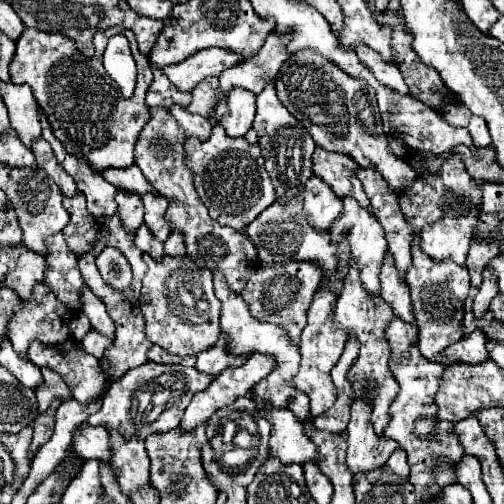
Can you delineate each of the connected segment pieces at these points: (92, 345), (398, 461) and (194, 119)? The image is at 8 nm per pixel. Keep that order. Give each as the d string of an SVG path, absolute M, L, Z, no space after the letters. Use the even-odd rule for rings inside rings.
M91 330L91 332L83 338L83 342L81 342L83 350L85 350L85 352L89 352L91 356L95 356L97 360L101 360L101 358L103 358L105 350L107 350L111 344L113 344L113 342L111 342L109 338L101 336L101 334L99 334L99 332L95 332L95 330Z
M395 450L385 466L391 468L391 472L395 472L403 480L409 476L409 464L407 464L407 456L403 450Z
M171 106L171 116L177 120L177 124L185 130L187 138L199 138L199 140L207 140L211 134L211 122L199 114L191 114L181 106Z

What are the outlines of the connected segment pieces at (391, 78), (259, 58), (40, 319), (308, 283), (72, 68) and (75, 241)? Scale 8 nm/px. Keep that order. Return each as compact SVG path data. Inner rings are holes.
M359 44L359 48L355 48L355 54L359 54L359 56L357 56L359 62L365 64L381 84L397 90L397 92L403 94L403 96L409 94L409 88L407 88L407 84L405 84L399 68L397 68L395 64L385 62L379 54L375 54L375 52L373 52L371 48L367 48L365 44Z
M271 32L257 56L227 68L219 76L219 98L227 98L229 92L237 86L259 94L275 78L281 64L289 58L289 52L285 50L287 42L289 36L275 36L275 32Z
M37 284L33 288L33 296L27 304L21 304L13 316L13 320L9 322L9 332L7 332L7 338L11 340L15 352L23 358L27 358L27 350L29 350L29 344L33 340L45 344L45 346L53 346L53 344L61 344L65 342L71 332L69 332L69 320L73 318L73 314L49 292L49 288L45 284Z
M287 262L287 264L267 264L257 268L251 278L247 280L241 296L249 308L249 312L261 320L271 322L277 326L283 326L291 340L299 344L299 334L307 324L307 308L313 300L313 294L323 278L323 272L319 272L319 266L311 262Z
M27 28L17 40L17 52L9 66L13 84L29 84L37 104L47 116L53 134L65 150L87 160L93 172L103 174L107 168L129 168L133 164L133 148L151 114L145 104L145 94L153 82L149 58L133 48L137 62L137 86L131 98L123 98L119 86L107 76L101 52L85 58L73 40L61 34L39 32ZM51 48L57 48L51 50ZM65 64L65 66L63 66Z
M83 194L73 196L73 198L63 198L63 206L71 214L67 228L63 228L63 236L69 244L69 248L75 252L75 256L81 258L83 254L89 254L95 248L100 225L87 212Z

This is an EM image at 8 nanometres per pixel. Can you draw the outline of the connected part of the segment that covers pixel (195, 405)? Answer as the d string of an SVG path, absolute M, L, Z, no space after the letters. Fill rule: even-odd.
M253 354L243 366L239 366L239 368L227 368L227 372L221 372L221 374L211 382L211 386L209 386L207 390L203 390L203 392L199 392L199 394L193 396L191 404L189 404L187 410L185 410L185 416L183 416L181 424L179 424L179 428L181 428L183 432L189 432L189 430L197 428L199 424L205 424L219 408L229 406L229 404L233 404L239 396L249 394L251 388L257 384L257 380L263 380L263 378L273 370L273 366L275 366L275 362L273 362L271 356Z

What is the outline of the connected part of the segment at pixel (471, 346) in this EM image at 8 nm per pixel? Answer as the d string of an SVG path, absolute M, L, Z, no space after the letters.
M481 330L471 332L467 338L451 344L451 348L447 348L447 352L443 352L443 356L447 356L447 360L451 360L451 364L443 364L443 366L449 368L453 364L479 364L479 362L487 360L485 342L487 342L487 338L483 336Z

